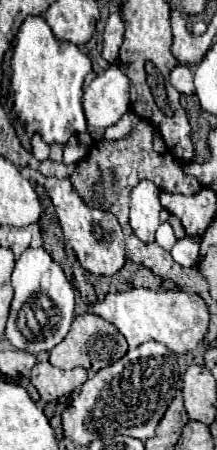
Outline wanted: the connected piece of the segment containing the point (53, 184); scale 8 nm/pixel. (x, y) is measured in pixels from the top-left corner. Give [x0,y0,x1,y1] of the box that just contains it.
[22,166,126,276]

